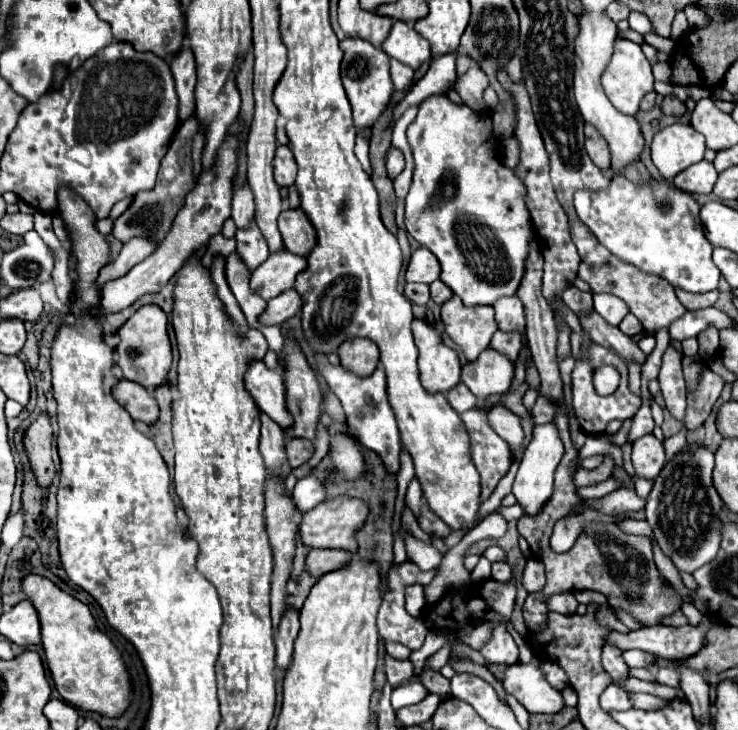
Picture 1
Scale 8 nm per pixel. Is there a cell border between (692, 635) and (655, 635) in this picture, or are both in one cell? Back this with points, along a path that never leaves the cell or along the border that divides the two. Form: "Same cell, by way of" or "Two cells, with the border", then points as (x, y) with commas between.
Same cell, by way of (673, 631)

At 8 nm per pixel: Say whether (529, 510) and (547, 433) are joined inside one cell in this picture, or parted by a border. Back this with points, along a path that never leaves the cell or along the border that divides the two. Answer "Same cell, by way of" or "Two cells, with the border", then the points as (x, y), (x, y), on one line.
Same cell, by way of (530, 489)

